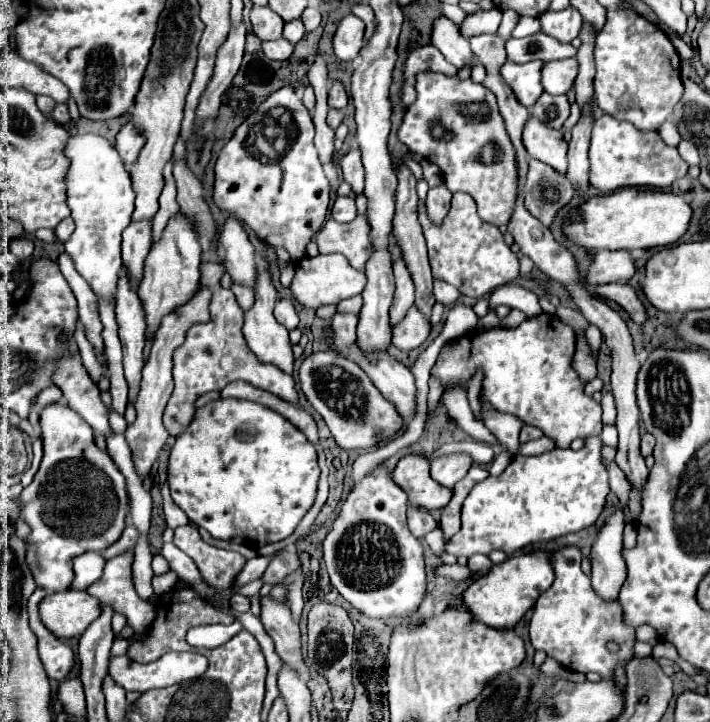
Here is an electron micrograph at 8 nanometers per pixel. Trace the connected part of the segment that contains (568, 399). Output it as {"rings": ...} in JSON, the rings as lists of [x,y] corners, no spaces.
{"rings":[[[541,313],[541,315],[537,315],[537,317],[525,319],[525,321],[523,321],[519,327],[515,327],[515,329],[495,327],[495,329],[487,329],[487,331],[471,331],[471,333],[467,333],[467,335],[459,337],[459,339],[451,341],[451,343],[449,343],[449,345],[441,351],[441,355],[439,355],[439,359],[437,359],[437,363],[435,363],[435,367],[433,367],[433,371],[431,371],[431,373],[433,373],[433,375],[437,375],[437,377],[441,379],[441,383],[443,383],[443,385],[453,383],[453,381],[463,381],[463,383],[467,383],[467,381],[471,379],[471,375],[473,375],[479,367],[483,367],[483,371],[485,371],[485,379],[483,379],[481,399],[489,401],[489,403],[491,403],[497,411],[513,413],[515,417],[523,419],[527,425],[535,425],[535,427],[539,427],[539,429],[541,429],[541,431],[543,431],[549,439],[553,439],[553,441],[555,441],[555,445],[557,445],[557,447],[569,447],[569,445],[571,445],[571,441],[573,441],[573,439],[577,439],[577,437],[585,439],[585,437],[591,437],[591,435],[601,435],[601,427],[603,427],[603,423],[601,423],[601,405],[583,393],[585,381],[581,381],[581,379],[579,379],[579,373],[577,373],[577,371],[573,369],[573,365],[571,365],[571,361],[573,361],[573,353],[575,353],[575,331],[573,331],[569,325],[565,325],[565,323],[563,323],[557,315]]]}

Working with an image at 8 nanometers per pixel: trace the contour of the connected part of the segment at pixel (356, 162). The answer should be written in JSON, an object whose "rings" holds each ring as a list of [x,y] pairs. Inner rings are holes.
{"rings":[[[351,144],[349,151],[341,159],[341,169],[345,181],[353,187],[355,193],[361,193],[365,185],[365,172],[361,162],[361,151],[357,144]]]}

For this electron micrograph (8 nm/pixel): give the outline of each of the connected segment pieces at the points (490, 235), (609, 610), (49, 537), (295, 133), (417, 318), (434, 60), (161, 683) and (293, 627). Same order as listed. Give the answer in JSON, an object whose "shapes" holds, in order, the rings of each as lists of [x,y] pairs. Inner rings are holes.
{"shapes":[[[[455,193],[451,201],[449,213],[445,215],[441,225],[435,225],[427,217],[424,202],[418,203],[418,219],[423,227],[423,235],[427,239],[429,261],[435,279],[443,279],[455,285],[467,297],[483,297],[497,287],[511,283],[519,275],[519,259],[509,249],[503,239],[503,233],[497,227],[481,221],[477,215],[475,201],[467,193]]],[[[577,547],[557,549],[553,553],[553,567],[555,583],[541,594],[533,607],[529,622],[530,642],[569,671],[595,671],[603,679],[609,679],[615,669],[625,667],[633,659],[635,627],[625,625],[623,607],[617,599],[605,601],[595,595],[591,579],[581,571],[581,551]],[[609,643],[617,643],[619,651],[609,651]]],[[[65,401],[51,403],[41,411],[41,431],[43,431],[43,461],[39,475],[35,475],[33,485],[25,487],[19,497],[21,517],[31,525],[31,535],[27,543],[27,563],[39,587],[47,591],[65,591],[73,581],[73,557],[87,551],[101,551],[115,543],[123,529],[127,517],[129,495],[121,471],[115,467],[113,459],[93,443],[93,431],[89,423],[75,413]]],[[[287,85],[273,91],[259,109],[235,129],[235,135],[225,143],[215,163],[215,205],[251,227],[267,245],[285,247],[291,253],[291,261],[299,261],[305,255],[305,247],[325,223],[329,207],[329,181],[319,163],[313,137],[315,127],[307,107],[295,95],[295,89]]],[[[411,307],[407,319],[403,319],[399,327],[393,327],[393,345],[401,351],[413,351],[425,343],[429,329],[431,325],[423,319],[423,313],[419,313],[417,307]]],[[[421,45],[415,47],[405,63],[405,85],[403,85],[403,103],[411,105],[417,99],[417,91],[415,91],[415,77],[423,71],[437,71],[443,75],[457,75],[457,67],[451,67],[451,63],[447,63],[443,59],[443,55],[439,53],[439,49],[435,49],[433,45]]],[[[167,653],[163,655],[161,659],[153,661],[153,663],[137,663],[133,659],[129,659],[127,655],[123,657],[111,657],[111,663],[109,663],[109,675],[121,683],[121,687],[125,691],[139,691],[139,693],[145,693],[149,689],[159,689],[159,687],[169,687],[169,685],[175,685],[175,683],[181,683],[185,679],[195,679],[195,677],[201,677],[207,669],[207,659],[199,653]]],[[[271,595],[261,597],[261,615],[259,615],[265,631],[275,641],[275,649],[285,665],[293,667],[301,675],[307,675],[309,669],[301,657],[301,631],[299,625],[291,619],[291,611],[285,603],[277,603]]]]}

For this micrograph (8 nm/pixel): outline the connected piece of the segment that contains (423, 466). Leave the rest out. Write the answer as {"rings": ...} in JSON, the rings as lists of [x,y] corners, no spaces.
{"rings":[[[409,453],[403,459],[399,459],[393,479],[407,491],[409,503],[425,507],[425,509],[443,509],[451,497],[453,489],[441,487],[431,475],[429,475],[429,461],[421,453]]]}

